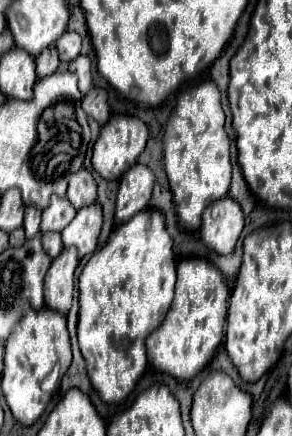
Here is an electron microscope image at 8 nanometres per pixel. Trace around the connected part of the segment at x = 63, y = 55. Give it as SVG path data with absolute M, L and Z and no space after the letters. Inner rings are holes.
M64 32L58 40L56 40L56 48L60 52L60 60L62 66L66 66L70 60L74 60L80 54L82 48L82 40L78 32Z

